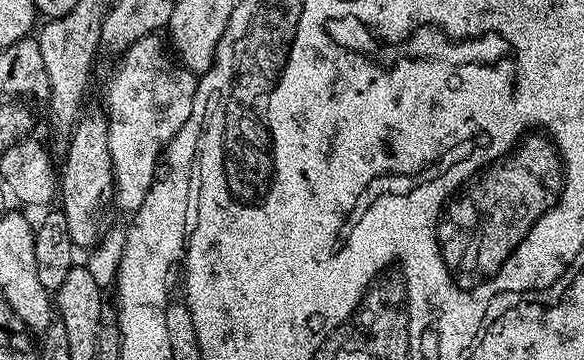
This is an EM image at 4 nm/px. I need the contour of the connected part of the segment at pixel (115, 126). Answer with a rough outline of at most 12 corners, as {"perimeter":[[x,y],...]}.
{"perimeter":[[150,35],[105,89],[111,197],[136,213],[197,94]]}

